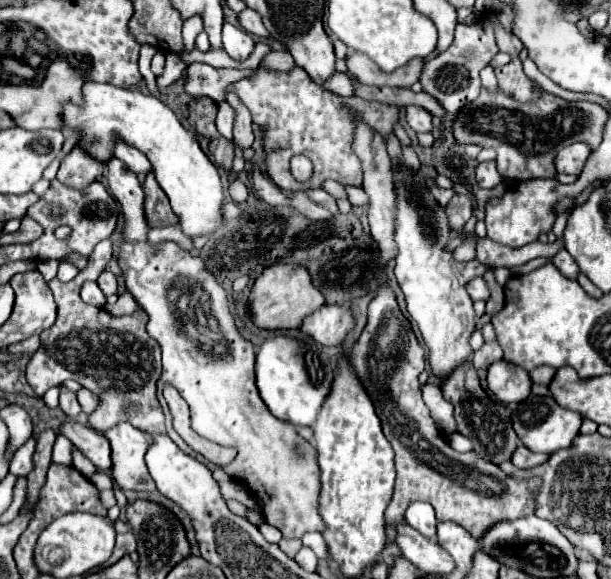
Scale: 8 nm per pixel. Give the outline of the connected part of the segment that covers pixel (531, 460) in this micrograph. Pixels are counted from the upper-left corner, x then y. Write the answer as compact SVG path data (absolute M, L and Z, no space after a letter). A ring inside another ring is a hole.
M520 444L516 448L516 452L512 454L512 462L518 466L518 468L532 468L532 466L538 466L538 464L544 464L548 460L546 454L534 454L530 452L524 444Z

